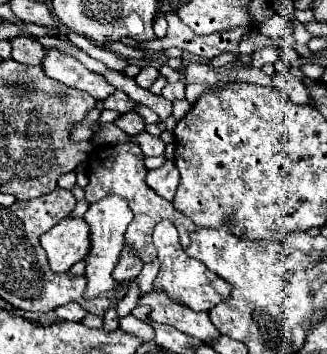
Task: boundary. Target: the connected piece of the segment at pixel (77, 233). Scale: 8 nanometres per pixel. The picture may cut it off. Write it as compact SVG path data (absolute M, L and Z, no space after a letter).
M71 217L59 221L53 229L49 229L47 233L41 235L41 247L47 253L49 267L51 267L53 273L67 271L73 263L81 261L87 255L87 249L89 249L89 229L87 229L87 223L83 219L71 219Z

